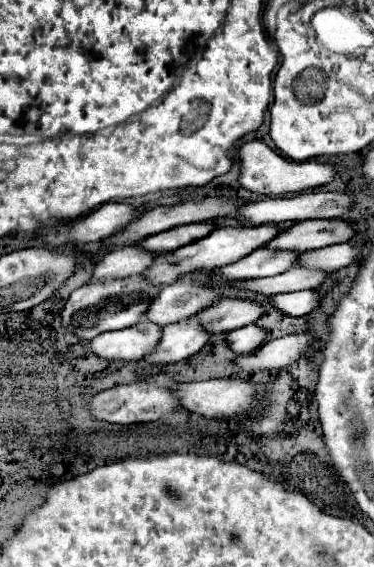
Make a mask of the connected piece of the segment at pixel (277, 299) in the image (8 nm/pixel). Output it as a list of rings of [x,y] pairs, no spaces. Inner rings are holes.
[[[297,291],[297,293],[281,293],[269,297],[269,303],[279,309],[281,313],[287,313],[291,317],[303,317],[319,307],[319,297],[315,291]]]

